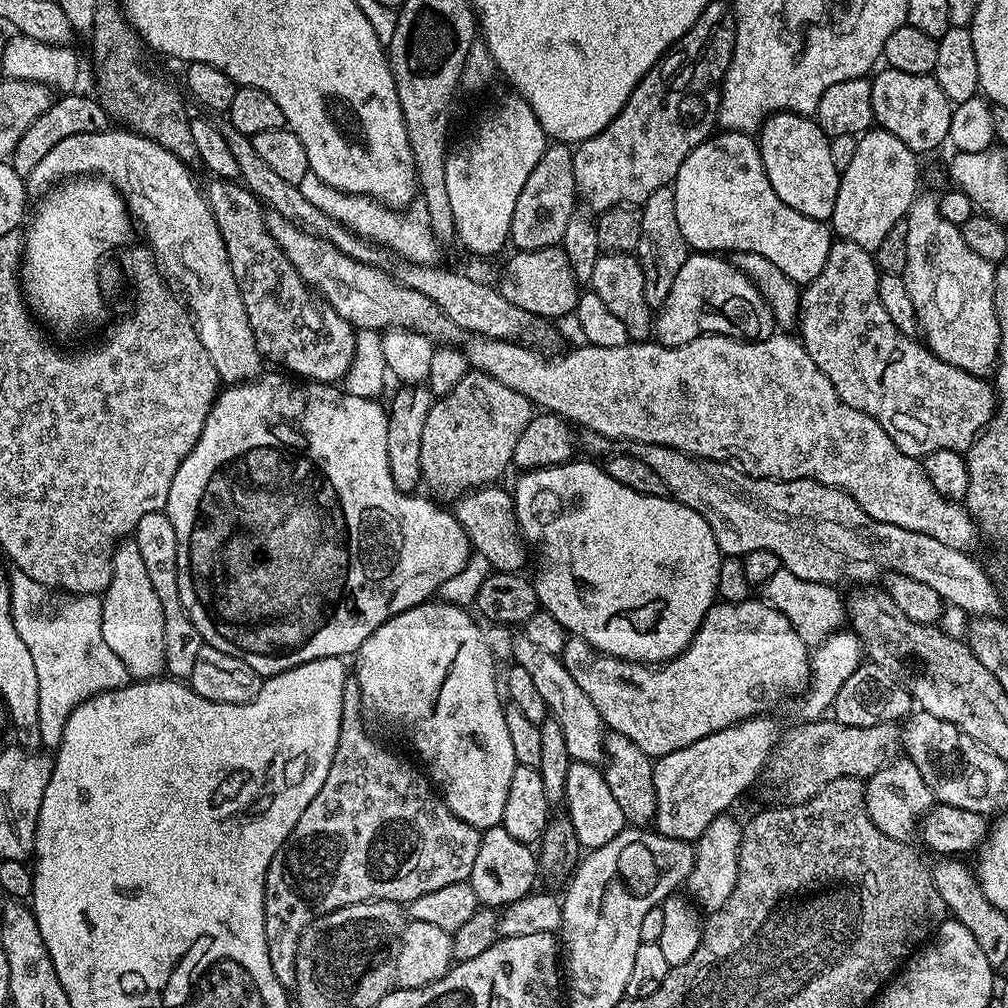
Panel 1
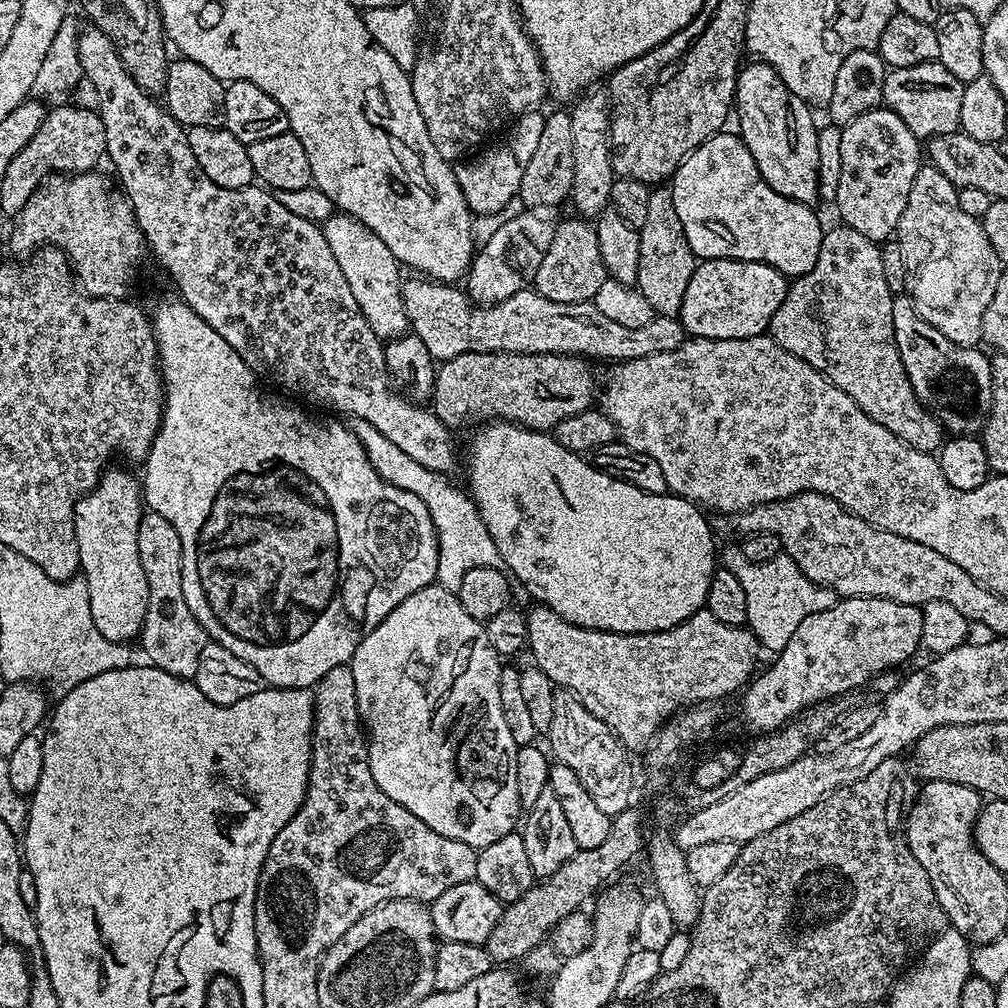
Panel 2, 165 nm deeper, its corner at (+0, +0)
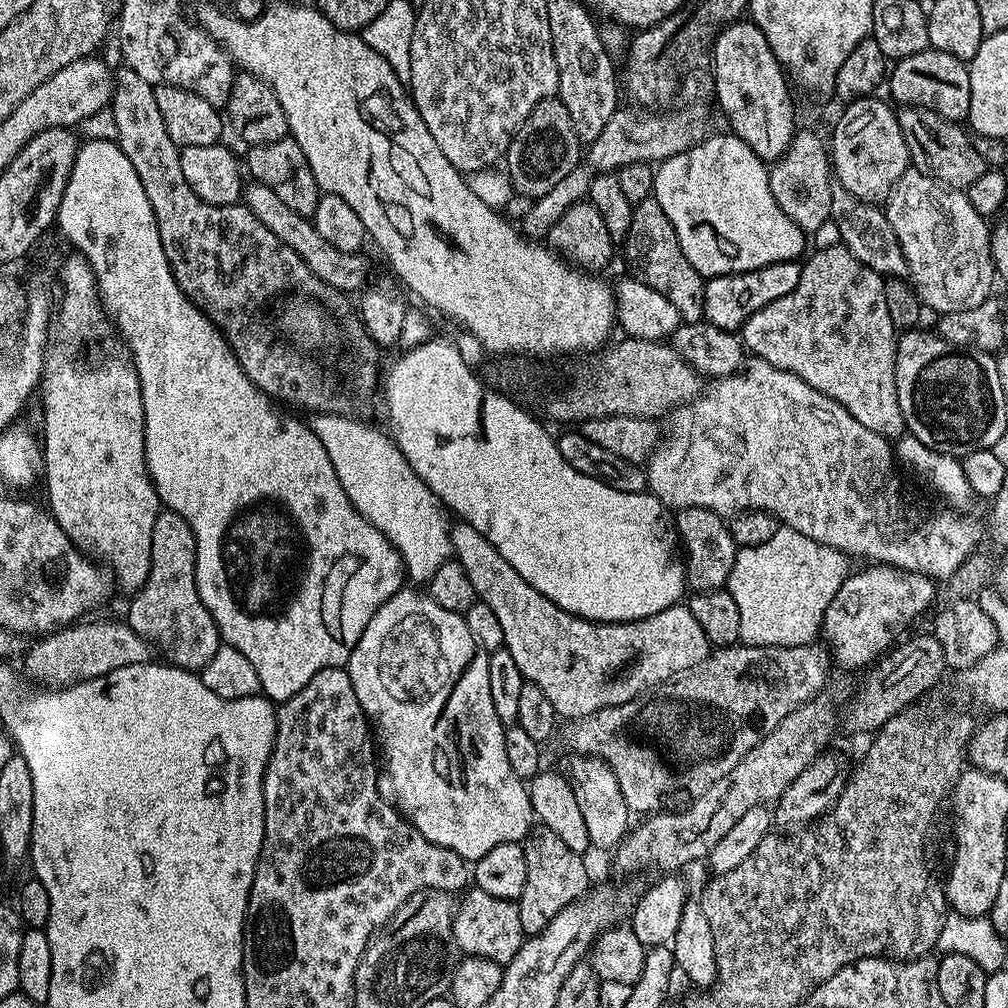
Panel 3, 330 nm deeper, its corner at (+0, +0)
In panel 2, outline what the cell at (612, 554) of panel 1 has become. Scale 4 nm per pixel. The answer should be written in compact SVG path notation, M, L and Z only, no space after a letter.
M488 422L480 430L472 440L472 453L468 456L468 480L472 483L470 495L482 522L486 522L486 530L490 530L490 538L494 538L494 546L498 546L498 554L502 554L504 568L511 573L519 587L521 584L536 599L537 605L554 610L566 618L566 622L574 622L574 626L622 634L665 632L686 622L686 618L707 605L710 578L718 567L718 547L712 541L712 528L703 516L705 513L692 501L675 494L641 493L638 486L630 486L630 482L610 478L610 474L598 470L581 453L566 450L566 446L562 446L555 435L548 432L533 432L530 428L511 422Z

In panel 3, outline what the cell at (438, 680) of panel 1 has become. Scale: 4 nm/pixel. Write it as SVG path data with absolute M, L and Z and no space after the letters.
M412 586L401 587L400 591L394 593L385 604L378 606L374 618L366 622L366 630L362 630L362 638L354 646L346 667L350 674L350 682L354 682L354 694L358 694L358 702L368 715L371 731L378 741L378 752L382 757L382 767L378 772L380 797L387 804L392 805L408 823L420 829L430 842L446 850L454 850L454 854L458 854L469 862L480 860L482 854L494 850L494 846L499 844L506 842L519 844L523 841L534 827L532 803L528 797L525 781L520 780L518 774L514 774L514 770L510 770L510 761L504 757L506 754L506 738L504 737L506 725L498 718L497 712L494 711L494 702L490 698L488 653L482 651L478 642L474 642L474 637L470 634L470 629L466 627L461 613L438 606L438 602L434 602L434 598L430 598L427 591L417 590Z

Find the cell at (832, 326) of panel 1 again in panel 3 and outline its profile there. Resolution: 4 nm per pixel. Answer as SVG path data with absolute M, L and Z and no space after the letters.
M845 246L817 248L811 254L812 257L809 255L803 261L798 286L794 286L786 298L778 298L770 302L770 306L762 306L762 310L744 324L743 346L755 359L778 366L781 374L802 378L802 382L834 398L834 402L854 414L866 430L874 430L874 434L885 438L900 438L905 435L906 429L896 393L898 330L894 322L890 322L886 307L885 277L860 262Z

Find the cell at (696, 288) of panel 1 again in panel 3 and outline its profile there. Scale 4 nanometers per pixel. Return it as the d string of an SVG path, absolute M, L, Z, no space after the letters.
M795 260L771 264L753 272L731 272L725 276L711 277L704 286L704 320L724 331L735 333L762 306L770 306L778 298L786 298L794 286L798 286L801 265Z

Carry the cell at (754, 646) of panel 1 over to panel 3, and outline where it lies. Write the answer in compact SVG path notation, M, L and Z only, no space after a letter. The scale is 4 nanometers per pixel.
M463 522L457 525L451 529L455 559L466 570L466 578L470 578L479 603L494 610L502 626L504 647L510 650L525 681L545 692L557 717L569 716L567 719L575 722L603 708L625 704L656 685L667 684L690 671L708 657L710 645L706 630L698 626L687 603L650 614L650 618L621 624L584 620L538 594L474 526Z

